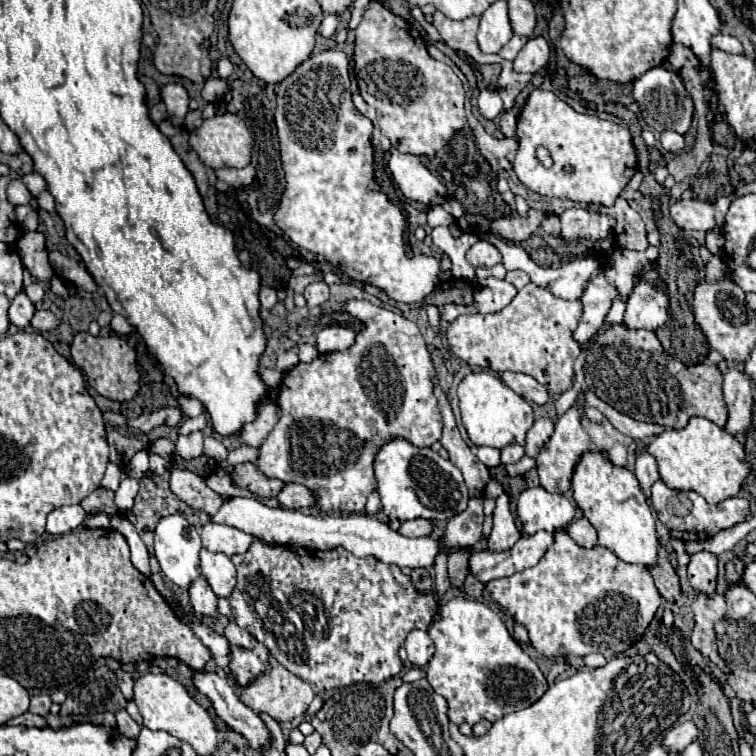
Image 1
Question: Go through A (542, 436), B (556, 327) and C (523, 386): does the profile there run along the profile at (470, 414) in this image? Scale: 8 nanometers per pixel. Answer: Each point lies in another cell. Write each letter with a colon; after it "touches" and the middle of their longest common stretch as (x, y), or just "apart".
A: touches (527, 432)
B: touches (485, 369)
C: touches (511, 388)

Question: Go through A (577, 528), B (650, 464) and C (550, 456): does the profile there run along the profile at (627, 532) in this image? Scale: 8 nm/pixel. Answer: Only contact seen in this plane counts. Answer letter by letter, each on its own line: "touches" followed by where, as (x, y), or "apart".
A: touches (593, 527)
B: touches (639, 485)
C: touches (576, 465)

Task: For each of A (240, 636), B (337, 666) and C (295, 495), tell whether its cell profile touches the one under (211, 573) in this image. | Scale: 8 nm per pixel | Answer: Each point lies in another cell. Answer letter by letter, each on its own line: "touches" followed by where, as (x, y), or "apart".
A: apart
B: touches (235, 576)
C: apart

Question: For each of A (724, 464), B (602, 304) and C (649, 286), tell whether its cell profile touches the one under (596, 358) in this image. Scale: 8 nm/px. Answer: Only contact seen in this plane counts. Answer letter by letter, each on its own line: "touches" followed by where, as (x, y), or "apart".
A: touches (695, 416)
B: touches (595, 334)
C: touches (636, 328)

